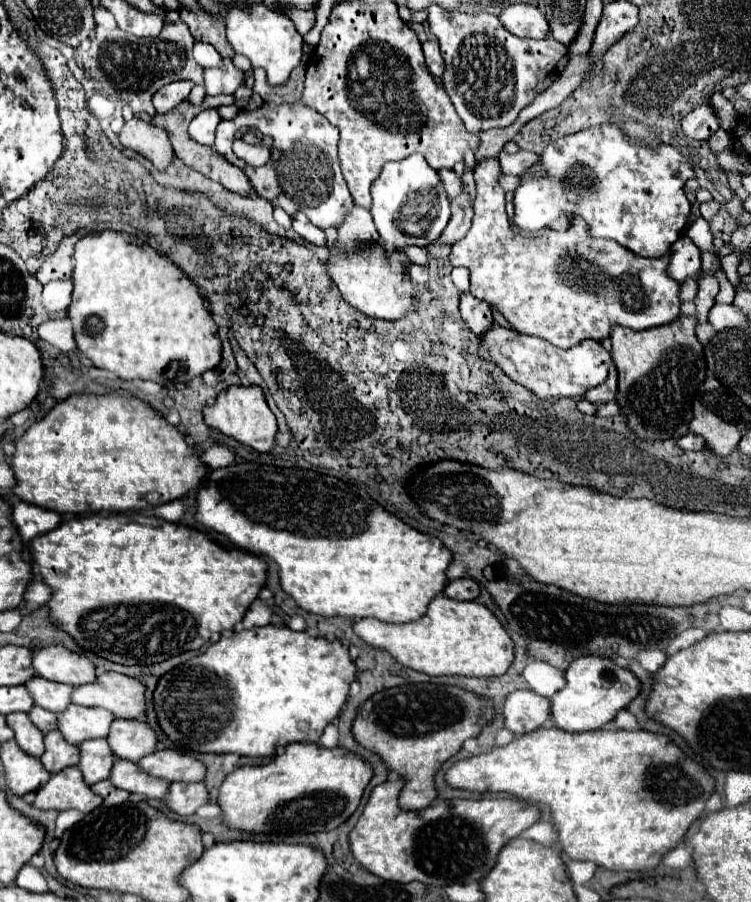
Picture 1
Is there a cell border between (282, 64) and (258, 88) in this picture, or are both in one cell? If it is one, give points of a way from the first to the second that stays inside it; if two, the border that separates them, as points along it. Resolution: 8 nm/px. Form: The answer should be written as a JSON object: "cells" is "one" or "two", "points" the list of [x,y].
{"cells":"two","points":[[253,69],[265,70],[267,82],[271,86],[278,86],[281,84],[285,84],[285,82],[289,80],[291,72],[303,60],[305,60]]}

